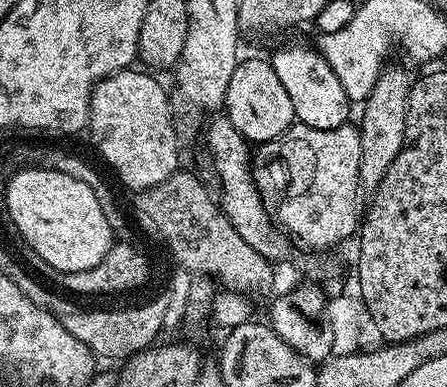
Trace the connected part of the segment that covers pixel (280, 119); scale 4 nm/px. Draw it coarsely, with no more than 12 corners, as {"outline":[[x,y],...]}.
{"outline":[[238,60],[223,113],[250,143],[295,121],[272,60]]}

